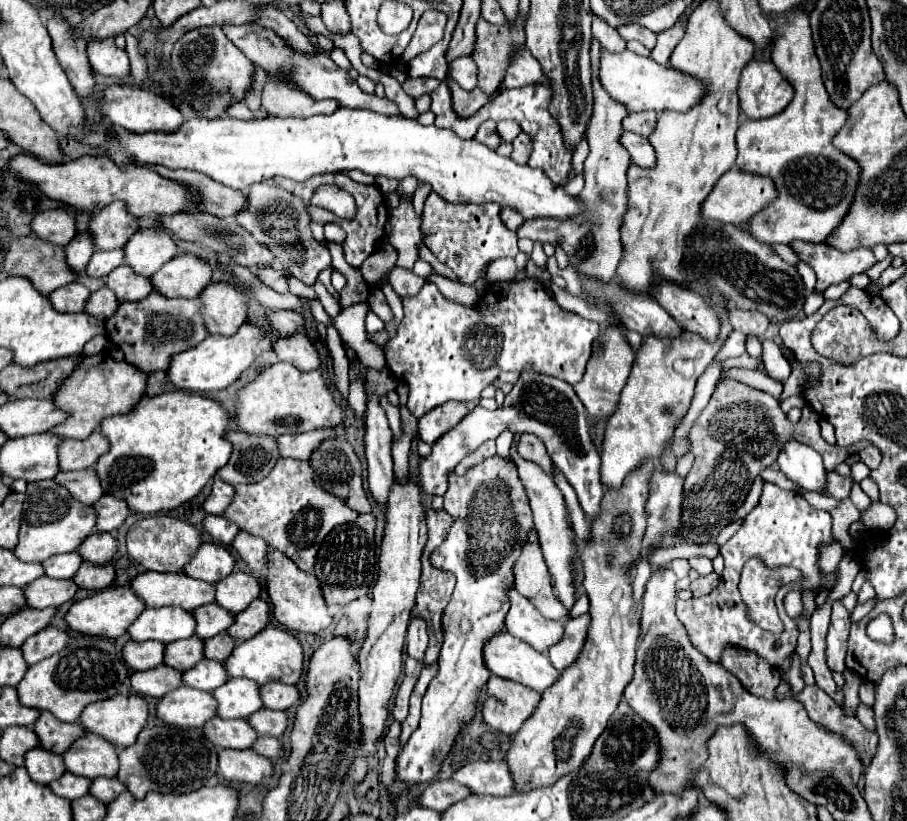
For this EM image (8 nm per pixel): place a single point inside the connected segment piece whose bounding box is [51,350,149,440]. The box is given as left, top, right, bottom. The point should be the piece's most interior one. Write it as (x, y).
(102, 387)

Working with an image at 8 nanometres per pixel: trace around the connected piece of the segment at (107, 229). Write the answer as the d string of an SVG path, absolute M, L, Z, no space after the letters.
M115 202L93 216L89 232L95 236L97 248L115 250L123 248L127 240L137 232L137 228L139 222L127 212L127 206L123 202Z

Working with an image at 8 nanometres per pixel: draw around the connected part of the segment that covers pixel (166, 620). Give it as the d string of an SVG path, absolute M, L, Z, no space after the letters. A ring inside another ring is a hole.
M147 608L133 624L131 624L131 638L137 642L153 640L151 636L161 636L163 644L189 638L195 634L195 616L183 608ZM171 636L171 640L169 640Z

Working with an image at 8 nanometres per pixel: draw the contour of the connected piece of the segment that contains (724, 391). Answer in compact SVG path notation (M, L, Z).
M721 380L715 394L711 396L711 402L701 412L695 428L691 430L691 452L695 454L695 464L685 478L685 538L697 544L707 544L709 540L713 540L729 524L735 508L743 504L759 472L777 460L779 450L791 438L817 450L829 472L833 472L835 466L841 464L849 454L855 454L870 444L867 440L862 440L849 448L831 446L821 438L819 416L811 412L809 406L805 406L803 410L801 424L793 426L779 408L779 402L767 392L749 388L737 380Z

